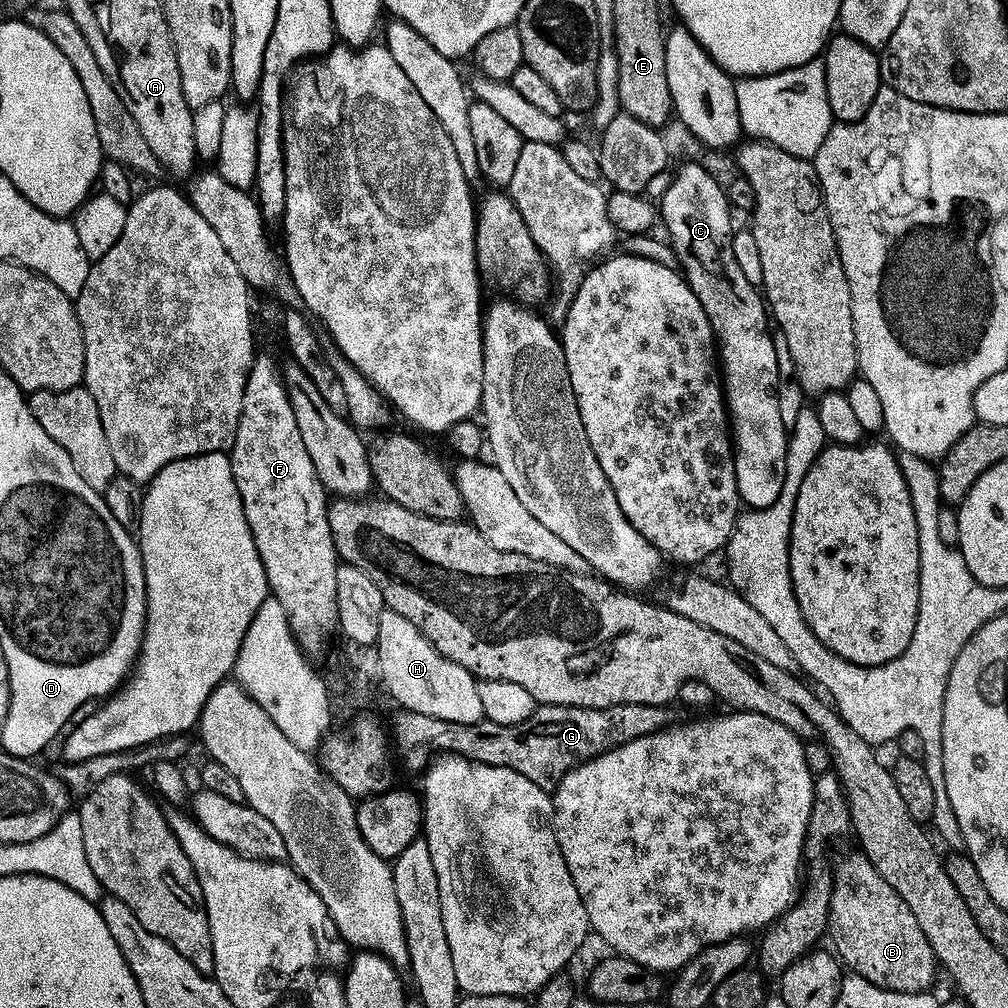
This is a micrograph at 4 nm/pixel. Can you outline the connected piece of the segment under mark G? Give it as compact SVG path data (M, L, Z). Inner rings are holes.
M541 704L537 707L533 719L514 726L498 726L498 722L490 722L483 718L471 722L448 721L426 717L425 714L417 712L400 710L392 720L392 732L396 735L396 748L400 751L400 756L408 768L421 767L420 769L423 769L433 754L451 754L472 760L476 764L509 768L522 774L522 778L530 778L530 782L534 782L534 786L552 790L570 769L584 764L588 760L593 760L596 756L601 756L609 748L617 748L619 744L625 744L634 738L642 738L651 732L660 731L669 723L668 711L667 707L654 704L619 704L609 708L579 708L561 704Z

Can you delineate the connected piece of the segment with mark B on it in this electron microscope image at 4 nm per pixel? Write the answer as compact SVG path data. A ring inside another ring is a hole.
M853 850L849 856L835 861L827 935L830 940L832 936L831 947L835 955L847 967L849 964L852 967L849 969L855 975L874 986L888 992L927 992L933 987L931 984L936 980L938 961L926 934L922 934L922 926L918 926L918 918L914 918L910 906L898 898L898 890L894 890L894 886L890 886L890 882L886 882L878 870L874 870L872 863L859 850Z

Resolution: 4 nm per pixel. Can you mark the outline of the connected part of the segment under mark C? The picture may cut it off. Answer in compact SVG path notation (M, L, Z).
M700 164L682 165L673 174L668 189L661 194L660 200L658 199L658 216L662 221L662 228L664 224L665 230L668 231L666 240L677 256L677 262L690 290L694 290L698 302L702 302L702 310L706 310L706 318L710 322L712 335L718 345L724 403L728 410L733 437L736 485L741 503L755 510L768 508L776 503L783 486L788 429L782 424L781 415L778 414L776 387L779 384L779 372L773 333L768 330L770 316L757 285L746 282L746 274L742 274L742 270L738 270L738 262L734 262L734 254L730 247L734 231L731 214L733 215L725 185L719 184Z

